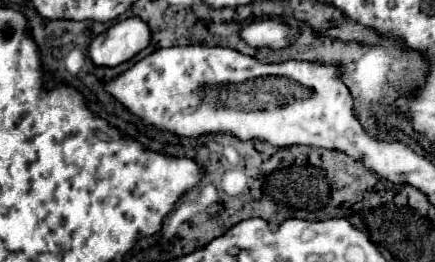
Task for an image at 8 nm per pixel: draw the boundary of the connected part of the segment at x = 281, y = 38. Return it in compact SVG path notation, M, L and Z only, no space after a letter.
M273 19L253 21L241 31L243 41L247 41L255 49L261 49L261 47L271 47L271 49L287 47L291 43L293 35L295 35L295 29L291 29L289 25L283 25L279 21L273 21Z

